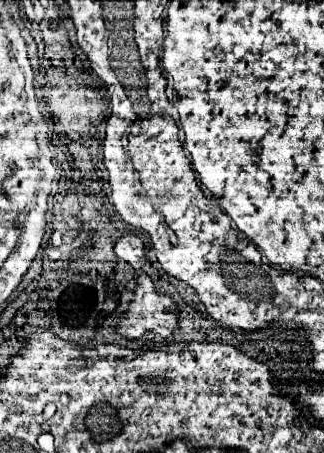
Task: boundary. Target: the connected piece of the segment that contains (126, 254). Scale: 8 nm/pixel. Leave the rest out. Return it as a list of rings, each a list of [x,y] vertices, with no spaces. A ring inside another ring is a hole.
[[[125,235],[115,243],[115,255],[129,263],[135,271],[139,271],[143,267],[145,259],[145,245],[137,235]]]

